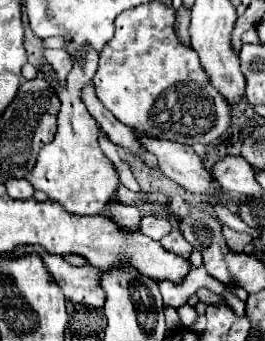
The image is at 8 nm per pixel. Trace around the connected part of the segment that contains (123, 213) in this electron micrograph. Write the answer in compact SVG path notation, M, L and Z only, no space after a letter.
M116 200L110 204L110 210L104 212L106 216L110 216L114 222L122 224L126 230L138 230L140 226L140 212L136 208L126 208L126 206L120 206Z

